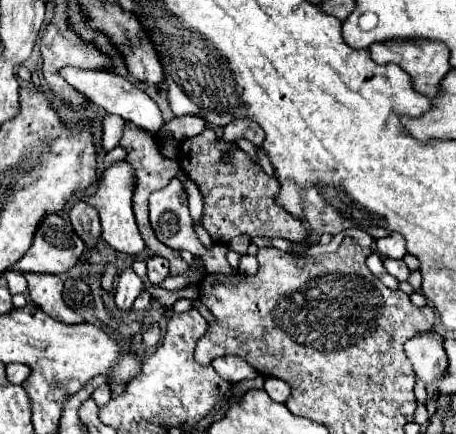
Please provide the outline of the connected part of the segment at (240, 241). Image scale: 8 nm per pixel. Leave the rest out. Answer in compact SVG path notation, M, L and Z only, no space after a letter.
M238 235L234 237L230 243L228 243L228 249L240 253L240 255L246 255L248 251L248 245L250 245L250 237L244 237L244 235Z

